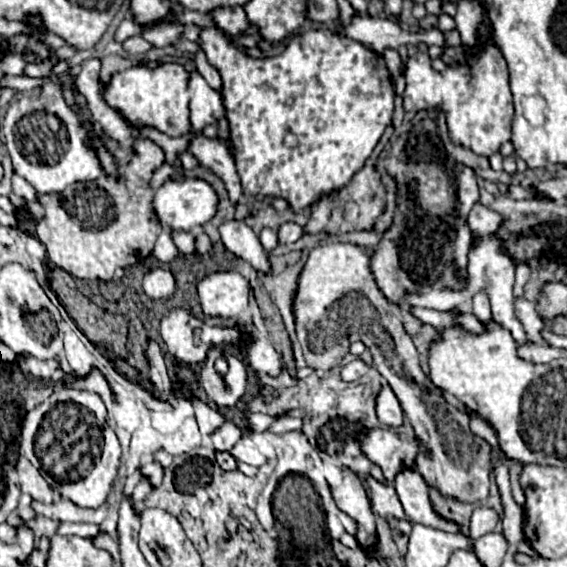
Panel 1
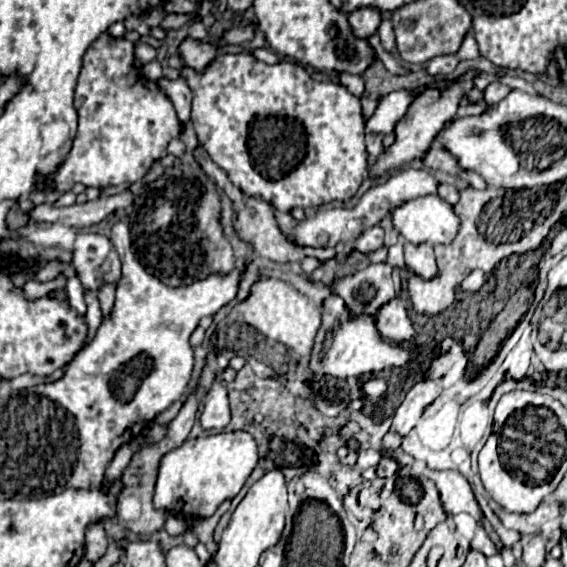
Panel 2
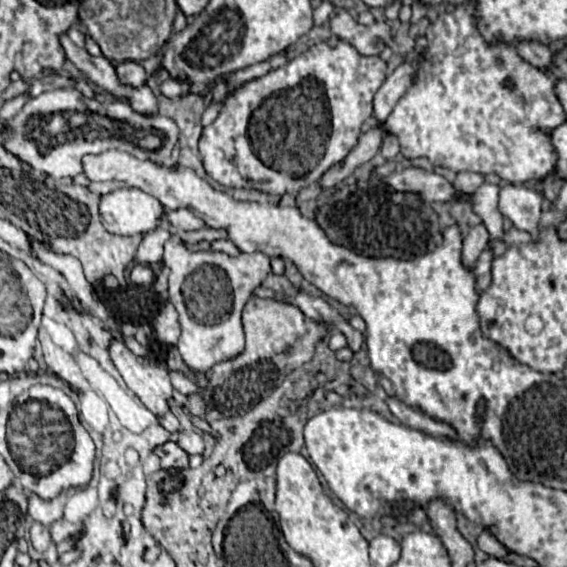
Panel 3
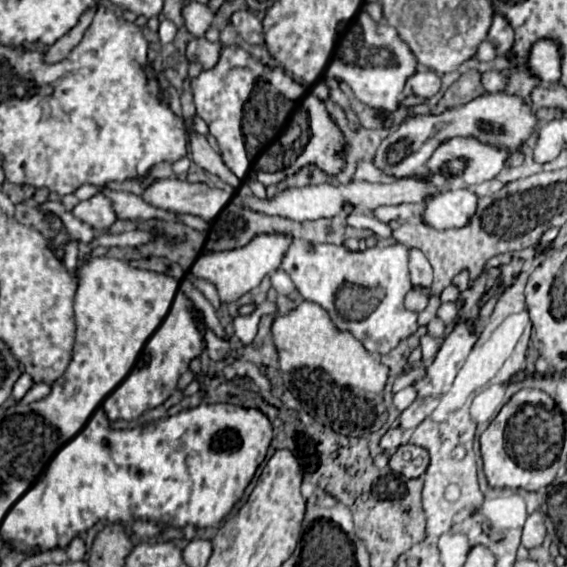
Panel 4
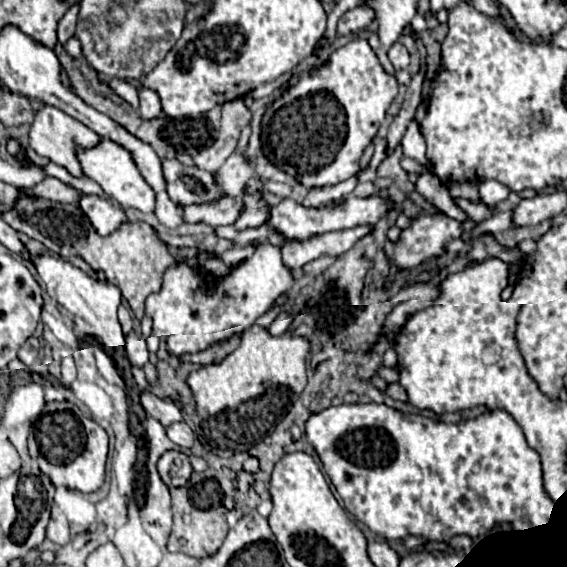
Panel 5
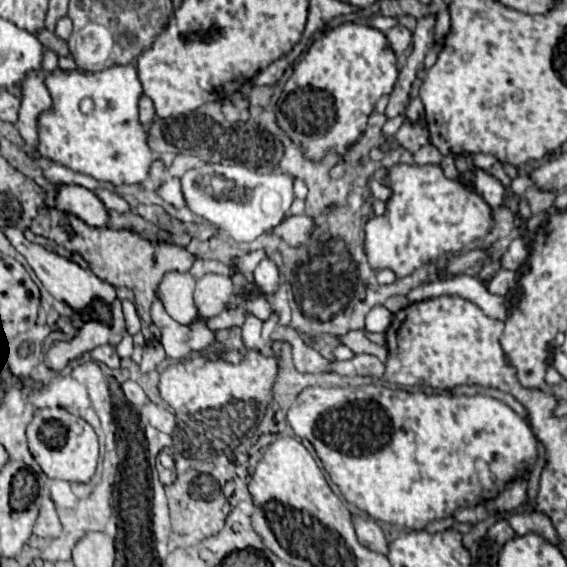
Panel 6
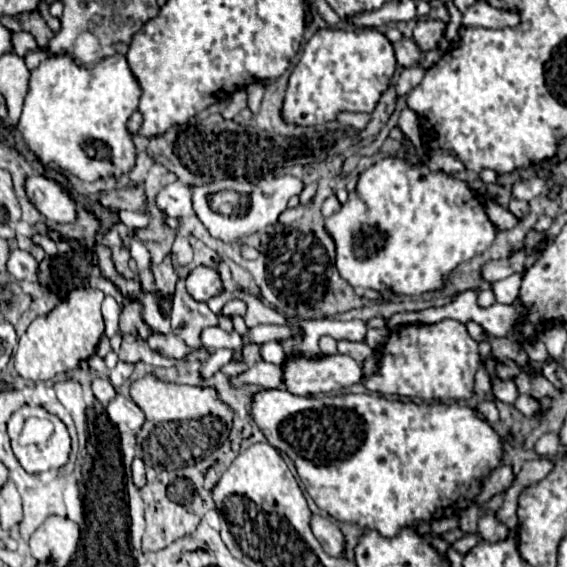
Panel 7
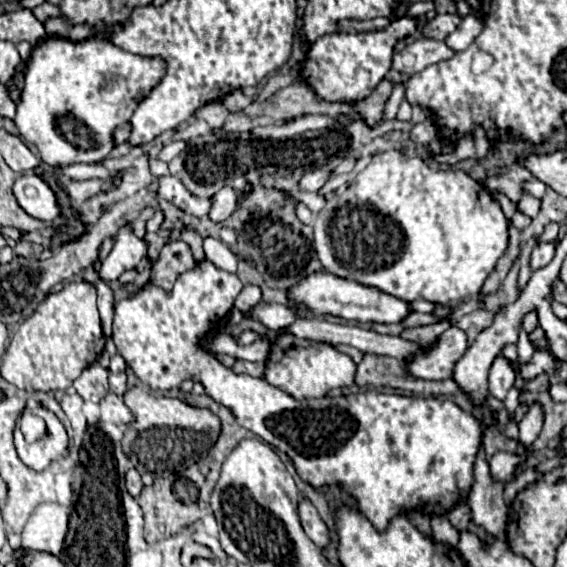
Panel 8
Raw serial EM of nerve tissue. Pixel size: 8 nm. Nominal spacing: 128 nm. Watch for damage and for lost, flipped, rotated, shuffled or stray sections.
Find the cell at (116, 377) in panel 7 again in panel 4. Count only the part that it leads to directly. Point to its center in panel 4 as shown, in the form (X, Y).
(317, 271)

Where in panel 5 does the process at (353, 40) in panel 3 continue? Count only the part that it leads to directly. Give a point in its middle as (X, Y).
(399, 56)

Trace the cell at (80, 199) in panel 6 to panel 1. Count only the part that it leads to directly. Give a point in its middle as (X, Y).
(183, 205)

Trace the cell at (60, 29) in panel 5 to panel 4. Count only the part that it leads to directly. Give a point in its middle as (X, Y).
(500, 33)

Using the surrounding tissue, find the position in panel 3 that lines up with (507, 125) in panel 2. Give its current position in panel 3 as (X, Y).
(61, 120)

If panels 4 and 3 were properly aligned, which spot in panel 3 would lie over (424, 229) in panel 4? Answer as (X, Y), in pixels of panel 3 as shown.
(139, 228)

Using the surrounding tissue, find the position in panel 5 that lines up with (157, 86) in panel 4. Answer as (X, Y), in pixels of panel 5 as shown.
(428, 89)

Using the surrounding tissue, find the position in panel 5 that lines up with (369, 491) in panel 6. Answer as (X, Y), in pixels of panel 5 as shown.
(373, 506)

